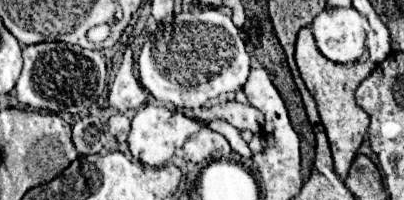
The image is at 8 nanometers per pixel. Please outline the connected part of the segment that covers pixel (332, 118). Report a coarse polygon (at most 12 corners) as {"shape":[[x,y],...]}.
{"shape":[[310,27],[296,39],[296,65],[346,179],[368,131],[354,101],[372,61],[340,65],[316,47]]}

